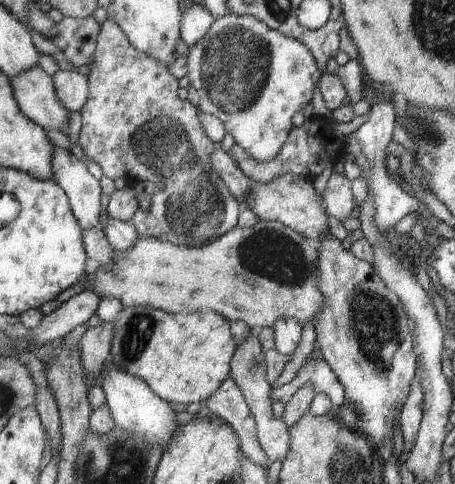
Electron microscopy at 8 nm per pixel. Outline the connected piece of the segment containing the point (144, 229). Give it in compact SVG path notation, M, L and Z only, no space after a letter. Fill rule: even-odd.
M107 19L100 25L92 56L95 62L88 77L89 99L80 109L82 126L76 144L89 160L102 169L105 177L115 180L124 176L133 186L143 181L149 185L151 181L158 187L157 193L149 201L149 209L137 208L132 217L131 223L138 235L156 237L180 246L197 247L207 245L237 227L241 209L209 163L209 154L215 150L215 145L205 133L196 107L189 100L179 99L178 79L159 60L133 47L113 20ZM162 182L165 183L164 193L160 189Z

